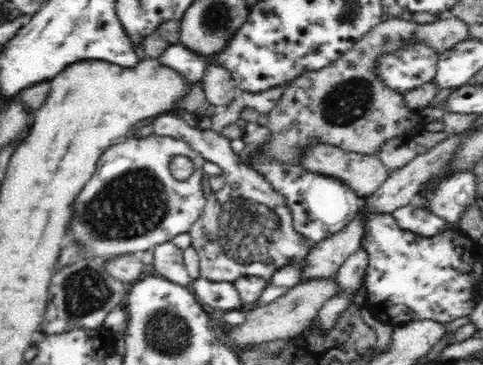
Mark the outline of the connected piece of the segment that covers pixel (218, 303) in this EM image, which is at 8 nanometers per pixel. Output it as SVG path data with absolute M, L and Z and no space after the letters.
M204 277L191 279L188 284L198 302L218 310L219 313L240 310L244 304L233 282L214 282Z

